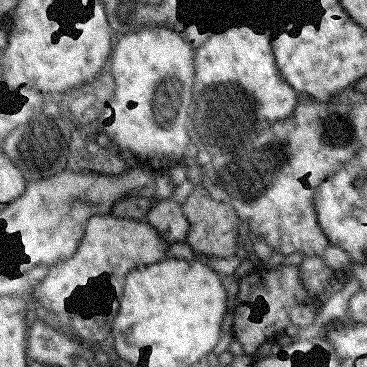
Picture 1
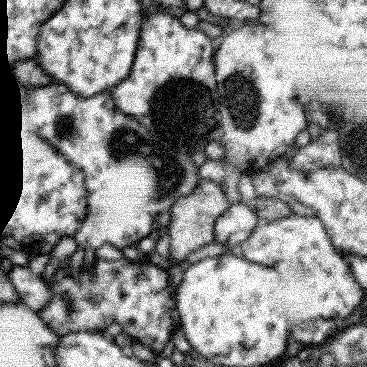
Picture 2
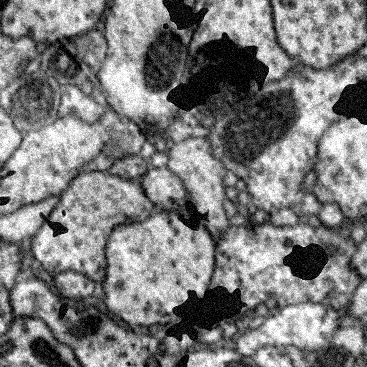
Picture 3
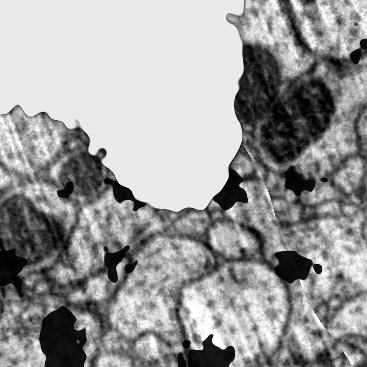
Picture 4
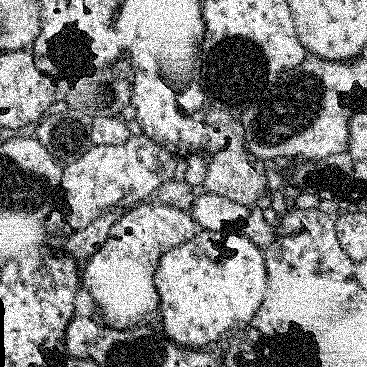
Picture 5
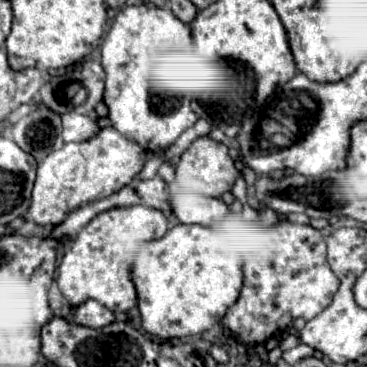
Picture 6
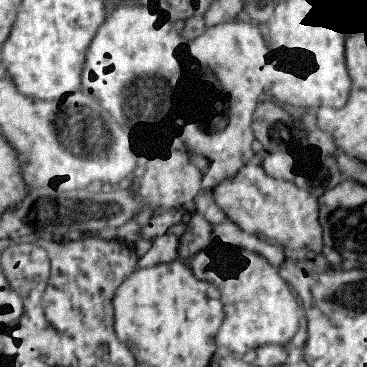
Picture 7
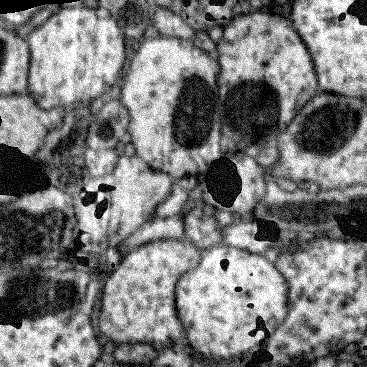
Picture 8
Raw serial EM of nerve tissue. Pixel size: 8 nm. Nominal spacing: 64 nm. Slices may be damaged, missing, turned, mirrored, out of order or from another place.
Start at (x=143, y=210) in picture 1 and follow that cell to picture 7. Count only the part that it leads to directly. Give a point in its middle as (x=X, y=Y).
(x=198, y=232)

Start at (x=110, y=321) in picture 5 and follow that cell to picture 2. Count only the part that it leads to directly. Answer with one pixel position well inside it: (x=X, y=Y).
(x=316, y=331)

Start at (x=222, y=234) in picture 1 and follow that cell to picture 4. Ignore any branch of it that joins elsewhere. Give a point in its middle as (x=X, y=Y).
(x=252, y=203)

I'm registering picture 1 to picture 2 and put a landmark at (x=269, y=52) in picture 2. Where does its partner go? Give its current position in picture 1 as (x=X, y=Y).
(x=142, y=52)

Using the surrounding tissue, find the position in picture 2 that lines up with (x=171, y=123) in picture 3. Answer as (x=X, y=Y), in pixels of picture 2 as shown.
(x=226, y=162)

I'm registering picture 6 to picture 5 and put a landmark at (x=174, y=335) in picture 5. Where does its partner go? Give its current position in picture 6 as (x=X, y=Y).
(x=146, y=332)

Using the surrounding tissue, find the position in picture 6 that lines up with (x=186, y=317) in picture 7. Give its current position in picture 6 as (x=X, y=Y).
(x=173, y=277)

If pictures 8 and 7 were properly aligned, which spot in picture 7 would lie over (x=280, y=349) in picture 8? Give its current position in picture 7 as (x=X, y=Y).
(x=119, y=366)

